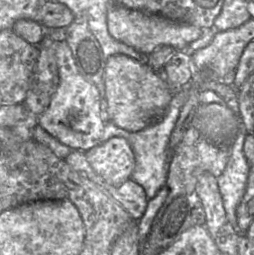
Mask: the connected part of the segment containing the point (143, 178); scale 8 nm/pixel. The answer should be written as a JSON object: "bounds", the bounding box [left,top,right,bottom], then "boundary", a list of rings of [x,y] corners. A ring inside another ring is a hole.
{"bounds":[100,86,187,200],"boundary":[[[187,86],[179,91],[173,91],[172,100],[170,101],[162,119],[139,132],[125,131],[116,127],[112,122],[106,122],[104,126],[104,132],[100,139],[101,143],[104,143],[112,137],[120,137],[127,140],[131,146],[135,156],[135,169],[129,180],[136,182],[144,189],[148,200],[154,198],[157,192],[165,187],[170,162],[169,139],[187,97]]]}

